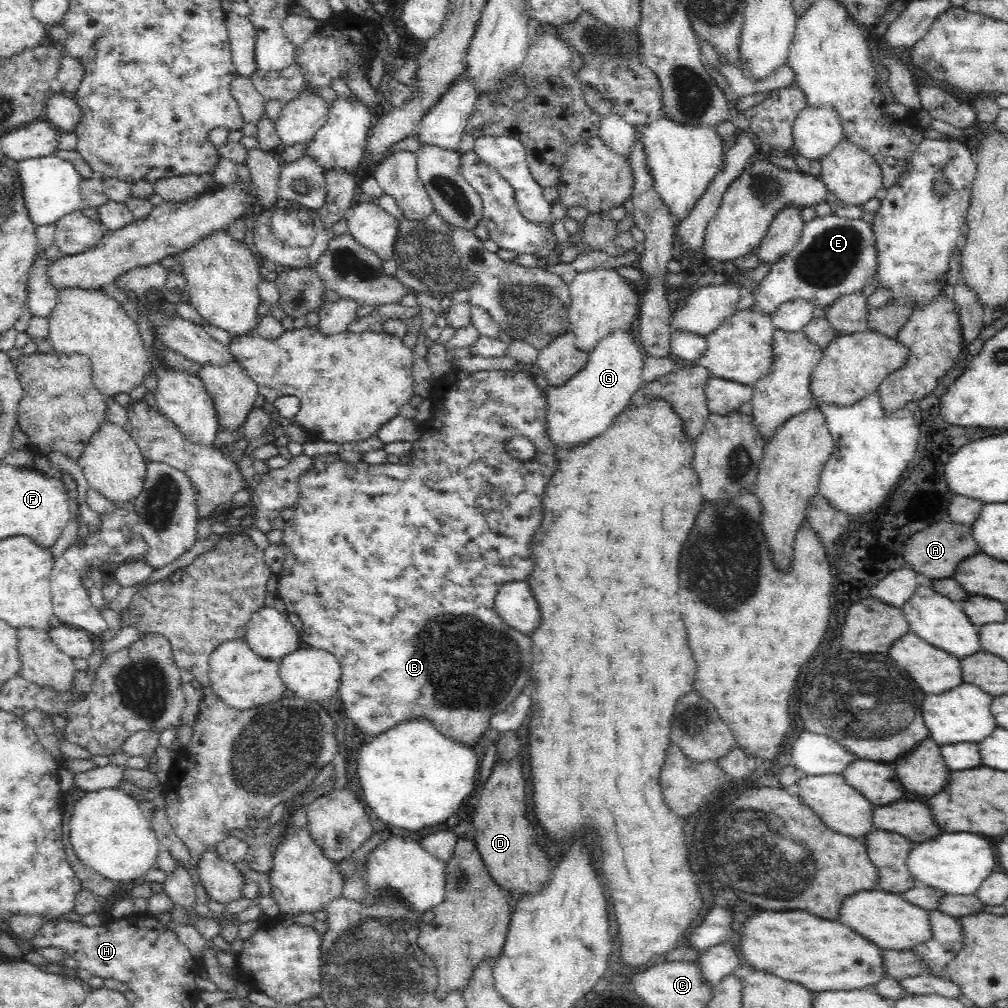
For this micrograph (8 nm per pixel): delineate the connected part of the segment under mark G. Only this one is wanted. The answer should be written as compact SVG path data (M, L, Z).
M616 329L616 332L602 337L596 349L589 353L585 368L572 376L564 386L549 386L546 435L554 443L559 458L574 445L580 445L580 440L600 436L604 428L608 428L608 424L612 424L630 406L632 396L643 384L642 354L638 344L632 340L632 336L620 332L622 330Z

